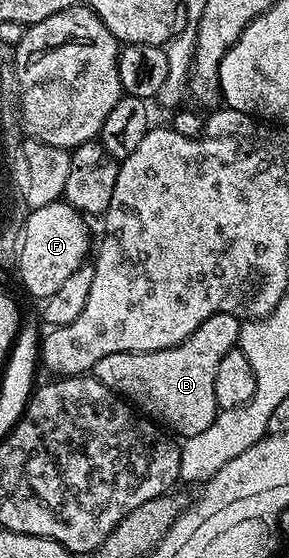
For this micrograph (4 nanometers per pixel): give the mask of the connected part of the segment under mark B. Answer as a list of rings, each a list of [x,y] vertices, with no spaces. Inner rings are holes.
[[[214,314],[177,348],[106,354],[106,358],[96,364],[94,375],[113,392],[131,401],[145,417],[159,422],[177,437],[202,434],[202,430],[214,422],[218,411],[214,398],[214,373],[224,355],[237,347],[241,323],[234,314]]]

